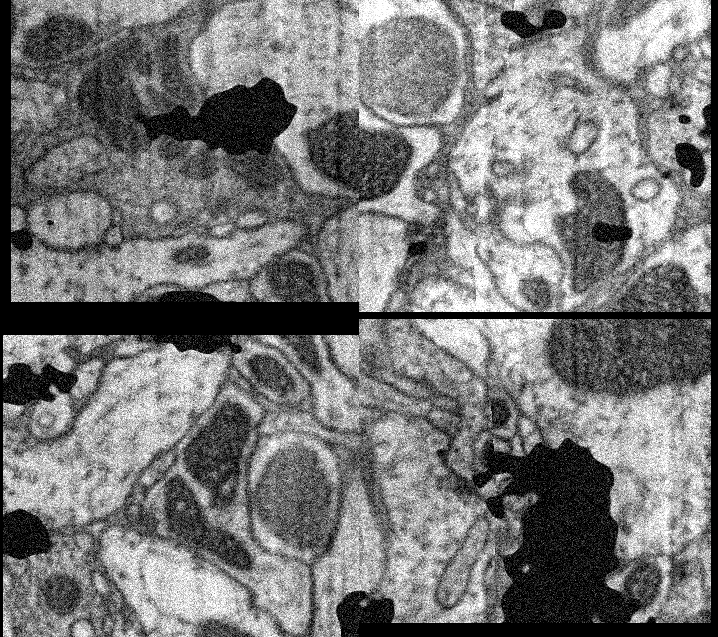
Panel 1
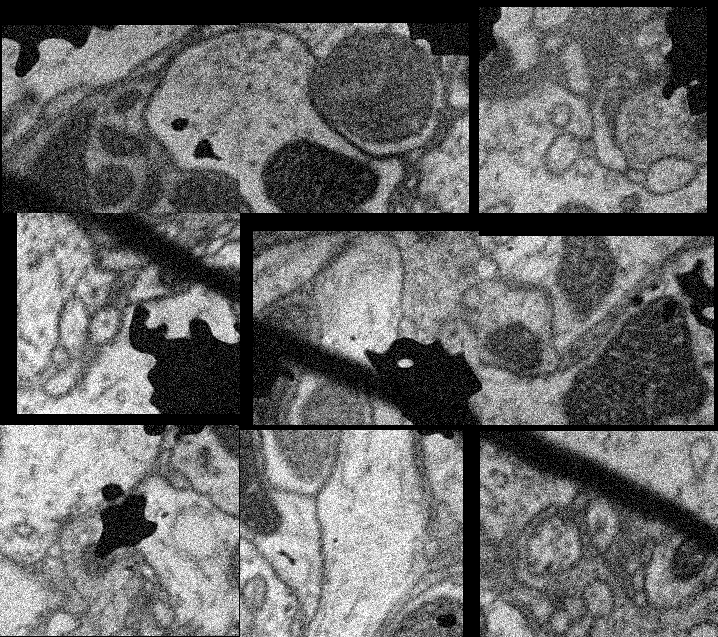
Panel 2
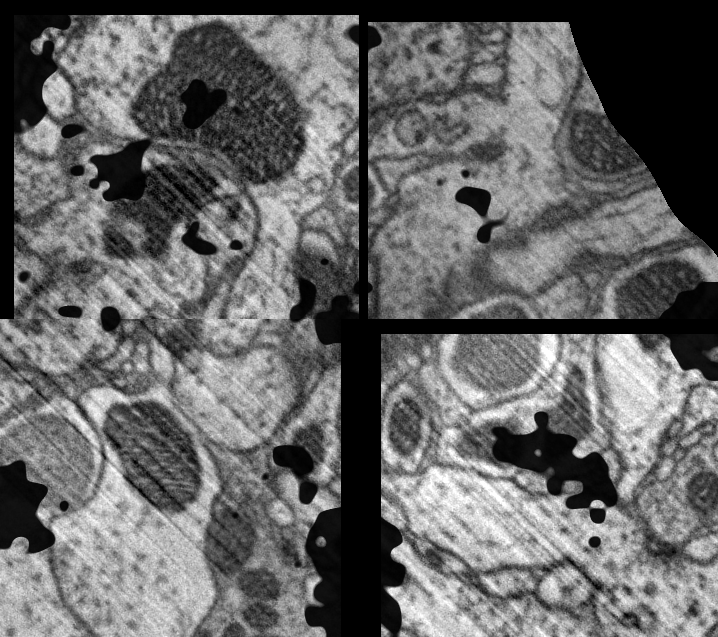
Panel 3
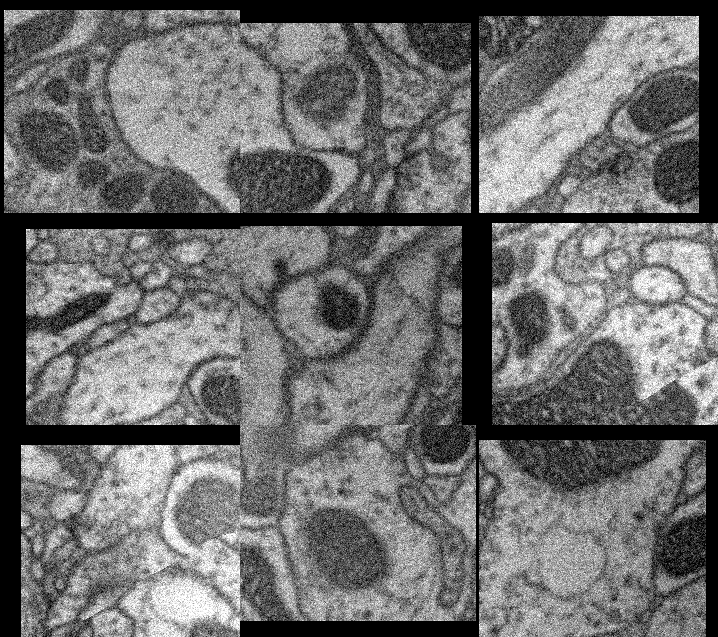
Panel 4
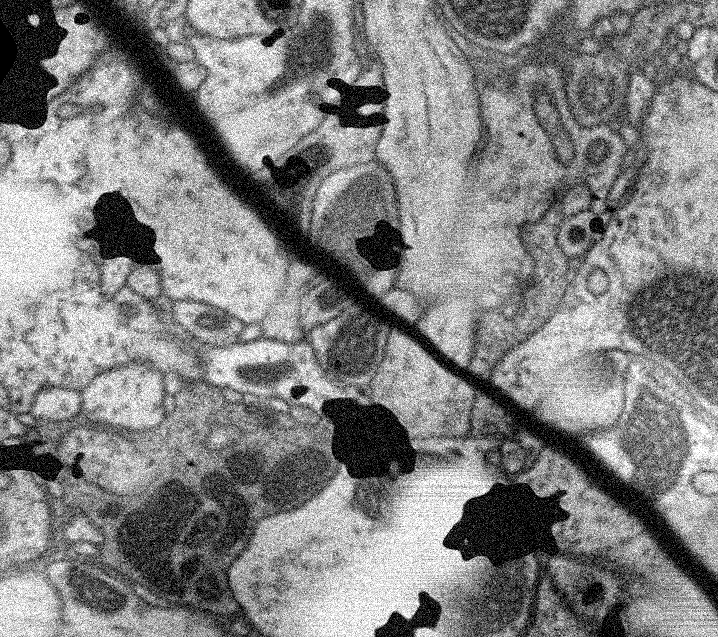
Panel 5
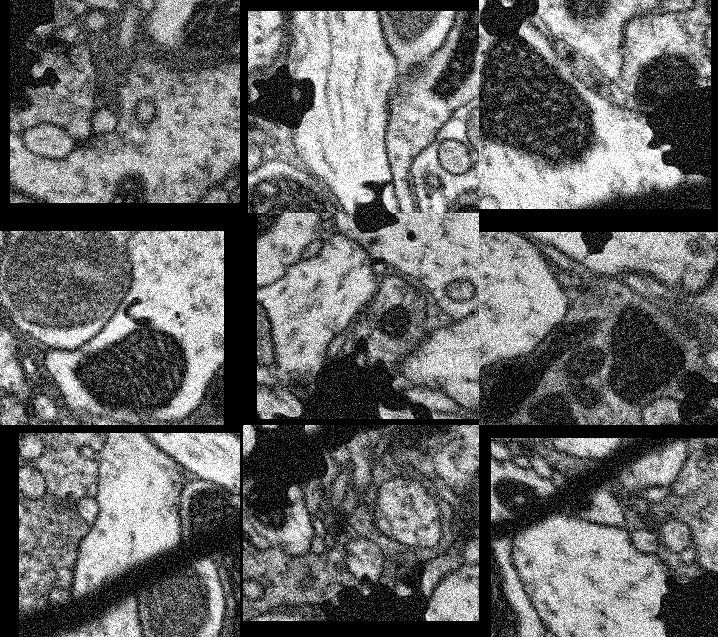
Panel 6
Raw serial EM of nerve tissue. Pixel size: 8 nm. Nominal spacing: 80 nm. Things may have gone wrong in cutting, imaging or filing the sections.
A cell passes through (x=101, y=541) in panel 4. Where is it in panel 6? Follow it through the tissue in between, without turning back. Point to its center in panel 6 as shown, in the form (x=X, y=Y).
(x=271, y=219)

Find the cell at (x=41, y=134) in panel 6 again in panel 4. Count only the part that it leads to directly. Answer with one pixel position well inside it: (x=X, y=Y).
(x=692, y=260)

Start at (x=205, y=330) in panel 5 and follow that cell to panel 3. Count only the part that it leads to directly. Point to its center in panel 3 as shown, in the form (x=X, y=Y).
(x=432, y=553)

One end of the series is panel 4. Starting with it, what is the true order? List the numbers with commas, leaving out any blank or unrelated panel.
4, 3, 1, 5, 2, 6

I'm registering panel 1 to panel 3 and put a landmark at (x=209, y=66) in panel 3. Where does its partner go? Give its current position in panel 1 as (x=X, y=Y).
(x=673, y=351)

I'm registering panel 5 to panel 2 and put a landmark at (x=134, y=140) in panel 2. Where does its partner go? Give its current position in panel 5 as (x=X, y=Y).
(x=219, y=558)

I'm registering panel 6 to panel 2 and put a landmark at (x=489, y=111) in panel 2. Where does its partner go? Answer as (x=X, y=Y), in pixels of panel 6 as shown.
(x=217, y=70)

